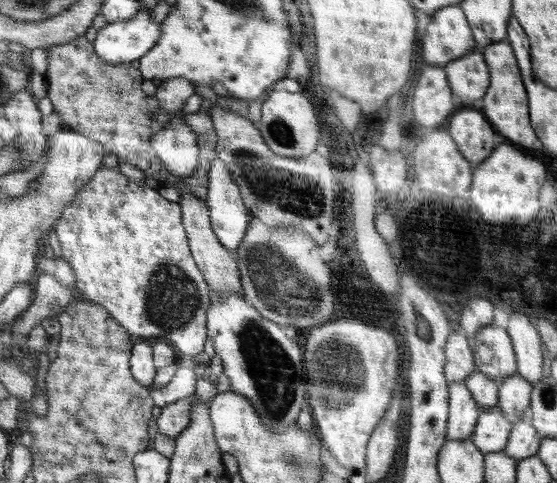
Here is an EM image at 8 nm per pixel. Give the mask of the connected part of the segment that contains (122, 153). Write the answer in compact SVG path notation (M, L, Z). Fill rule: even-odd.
M85 35L70 40L67 44L44 49L49 60L45 72L48 82L46 96L50 98L66 128L99 142L106 155L115 154L121 162L140 169L146 177L156 179L160 185L173 186L179 194L183 189L192 190L201 202L206 202L208 174L216 158L215 148L218 142L207 104L195 113L185 113L183 118L191 132L197 135L197 145L200 148L197 168L189 175L173 176L149 146L151 137L163 131L172 122L172 116L163 112L155 96L148 96L141 90L143 80L139 69L131 63L113 64L102 60Z

